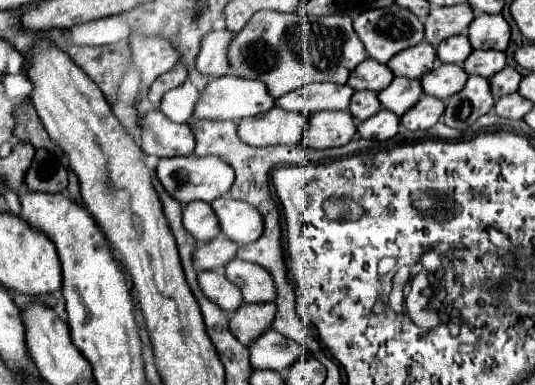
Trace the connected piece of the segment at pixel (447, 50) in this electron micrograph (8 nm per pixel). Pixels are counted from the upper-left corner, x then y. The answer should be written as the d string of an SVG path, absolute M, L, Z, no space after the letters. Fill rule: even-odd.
M466 34L450 36L446 42L440 42L438 46L438 60L442 64L464 64L464 60L472 54L472 46Z

